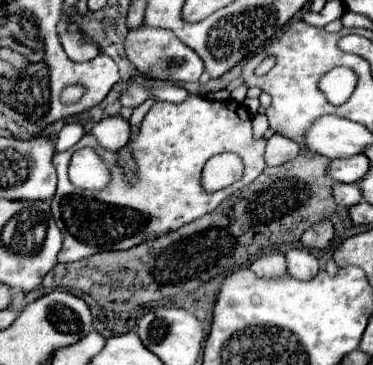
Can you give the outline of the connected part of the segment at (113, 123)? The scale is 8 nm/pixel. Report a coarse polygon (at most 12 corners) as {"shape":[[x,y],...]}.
{"shape":[[107,117],[91,129],[103,149],[129,141],[129,121]]}

